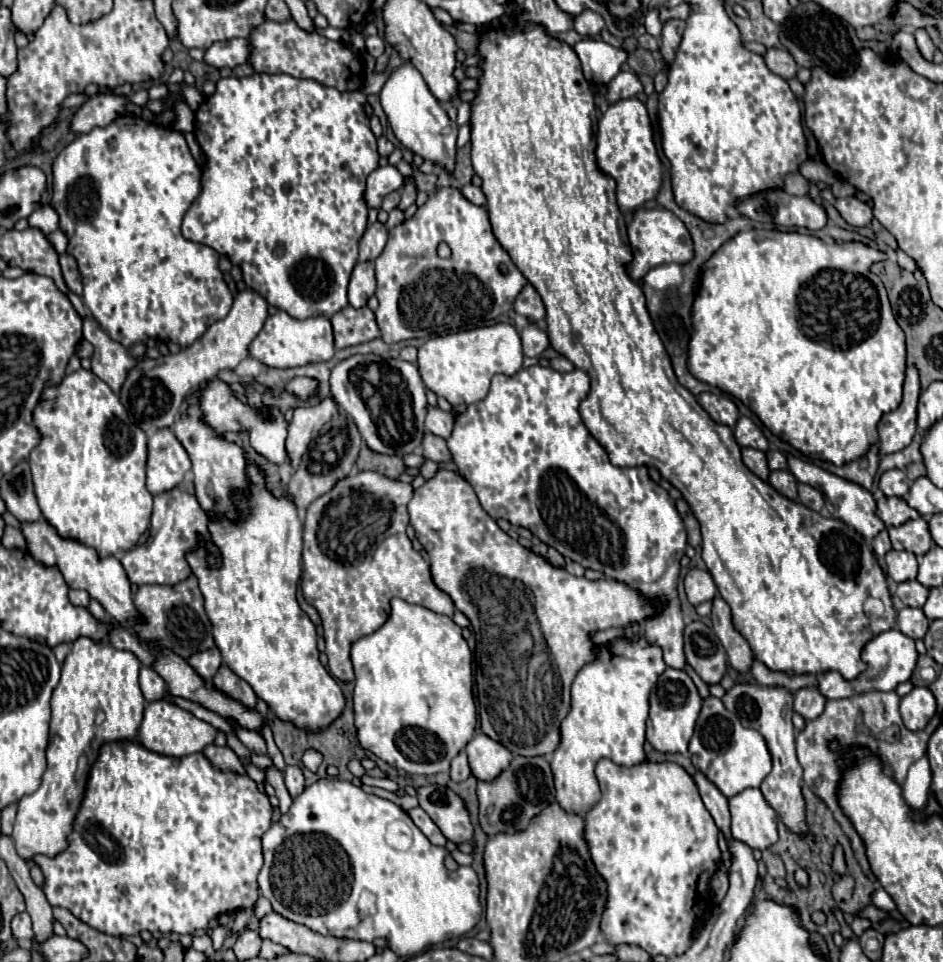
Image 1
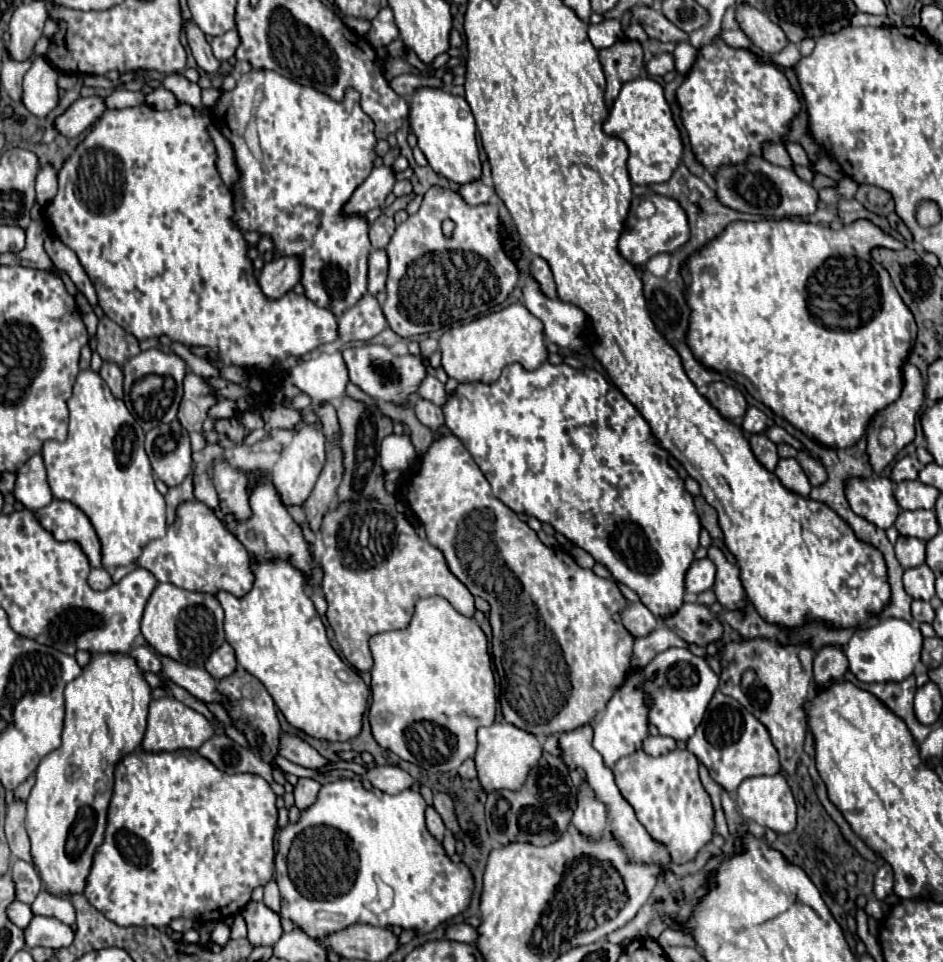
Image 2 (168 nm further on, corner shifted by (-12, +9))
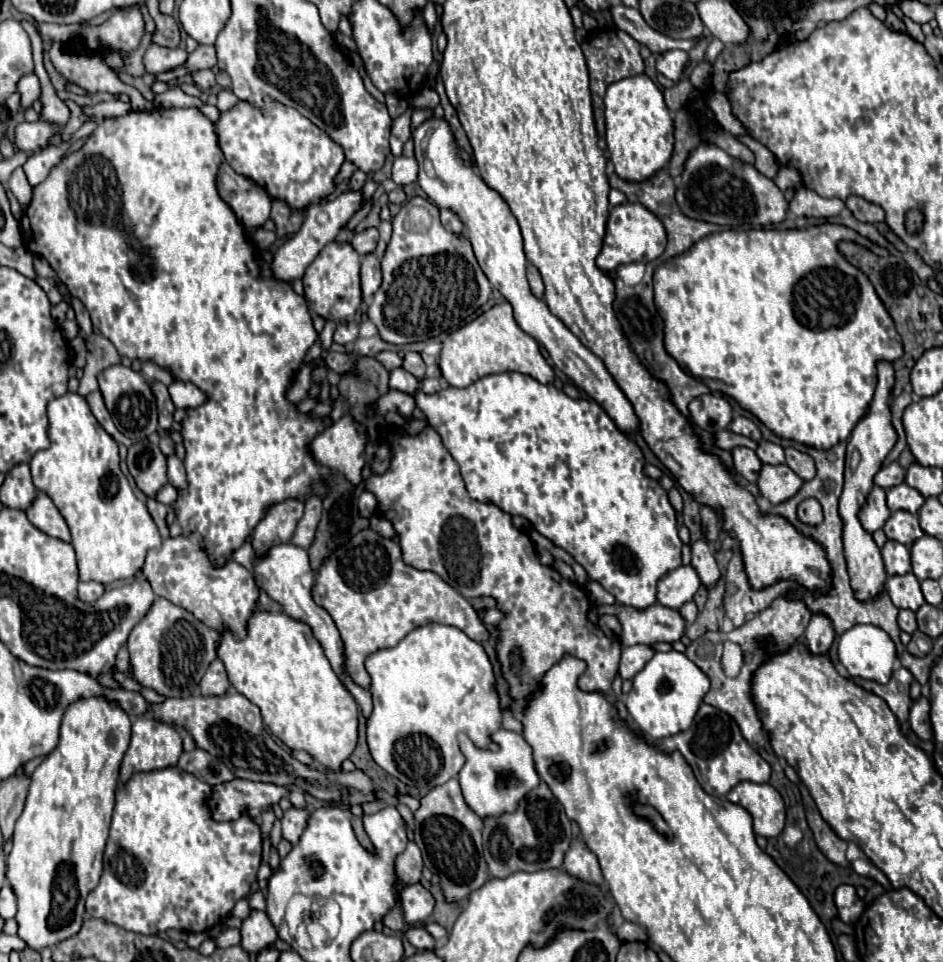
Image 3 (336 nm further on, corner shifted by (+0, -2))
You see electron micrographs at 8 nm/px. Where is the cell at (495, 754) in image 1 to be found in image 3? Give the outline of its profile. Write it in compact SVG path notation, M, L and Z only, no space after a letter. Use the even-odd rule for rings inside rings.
M499 728L491 734L491 742L499 746L499 750L477 748L465 734L459 736L461 752L465 754L467 762L459 772L459 782L463 790L463 798L467 806L481 818L485 816L501 816L503 812L513 812L519 800L539 784L539 776L533 764L533 750L525 742L523 736L517 732Z

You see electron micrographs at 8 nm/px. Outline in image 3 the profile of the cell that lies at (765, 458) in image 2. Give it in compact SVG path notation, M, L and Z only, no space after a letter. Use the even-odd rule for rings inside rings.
M743 446L733 448L731 454L733 454L733 466L735 466L737 474L741 474L749 482L757 482L759 470L763 466L759 456L751 448L743 448Z

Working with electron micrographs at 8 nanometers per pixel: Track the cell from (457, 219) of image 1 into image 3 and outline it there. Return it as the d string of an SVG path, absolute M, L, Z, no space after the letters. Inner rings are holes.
M421 196L411 198L407 204L403 204L399 214L393 218L393 234L381 258L381 270L383 270L383 284L375 292L367 314L369 320L377 326L379 336L389 344L399 346L409 342L421 342L421 340L437 338L447 330L455 330L461 324L465 324L491 298L491 284L477 264L471 242L453 232L447 232L439 222L439 208ZM415 206L427 210L429 222L417 224L409 220L409 212Z

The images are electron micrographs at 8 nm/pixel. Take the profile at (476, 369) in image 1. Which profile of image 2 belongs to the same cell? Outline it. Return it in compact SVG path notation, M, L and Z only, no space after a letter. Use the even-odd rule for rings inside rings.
M513 303L497 313L489 313L481 319L456 323L445 329L439 349L443 353L443 369L459 383L465 381L497 381L501 369L511 363L521 363L533 371L547 361L543 323L527 311L523 303Z

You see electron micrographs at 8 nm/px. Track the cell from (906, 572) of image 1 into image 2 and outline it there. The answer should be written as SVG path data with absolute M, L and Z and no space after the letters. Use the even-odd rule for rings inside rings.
M899 535L897 543L895 543L895 553L897 553L897 559L903 569L917 567L925 561L925 541Z

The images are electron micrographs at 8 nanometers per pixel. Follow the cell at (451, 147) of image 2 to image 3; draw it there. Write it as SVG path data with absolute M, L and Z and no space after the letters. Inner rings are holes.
M429 118L421 126L417 126L411 134L415 144L415 160L419 164L419 186L425 190L431 202L439 208L453 210L463 224L469 228L469 240L473 244L477 262L485 276L489 278L491 286L503 294L503 298L513 306L513 316L523 332L535 338L551 356L553 364L565 372L579 388L583 388L605 412L615 420L615 424L631 434L639 430L637 416L631 408L631 402L625 398L621 388L615 384L613 376L605 368L603 360L595 356L589 348L581 344L581 340L569 332L569 328L549 310L543 300L537 300L525 276L527 258L523 252L523 236L515 216L511 214L507 202L489 188L481 176L477 176L471 168L467 168L459 156L459 146L449 122L441 122L439 118ZM427 140L427 148L425 148Z

